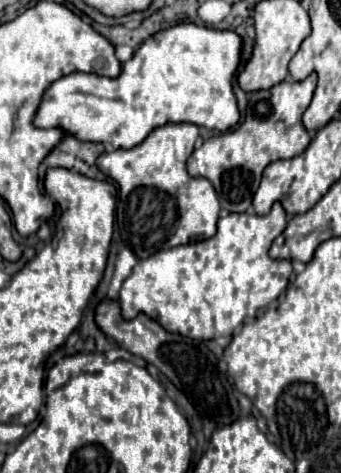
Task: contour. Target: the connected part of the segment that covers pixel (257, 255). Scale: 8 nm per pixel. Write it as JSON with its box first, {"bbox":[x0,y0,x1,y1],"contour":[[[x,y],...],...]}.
{"bbox":[120,203,292,341],"contour":[[[274,203],[272,211],[264,217],[248,213],[230,213],[228,217],[218,221],[218,233],[212,239],[180,245],[168,251],[158,251],[152,257],[138,261],[132,275],[122,283],[120,289],[122,317],[134,319],[142,311],[154,321],[158,321],[166,331],[182,333],[190,339],[210,341],[218,337],[230,337],[234,329],[244,323],[244,319],[256,317],[260,309],[276,301],[290,281],[292,263],[278,261],[268,255],[274,237],[278,237],[282,229],[286,229],[286,221],[286,213],[278,203]]]}

